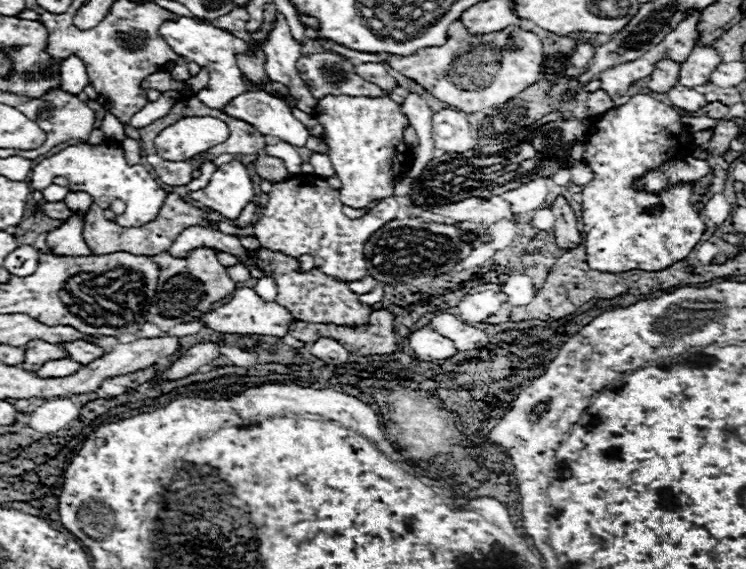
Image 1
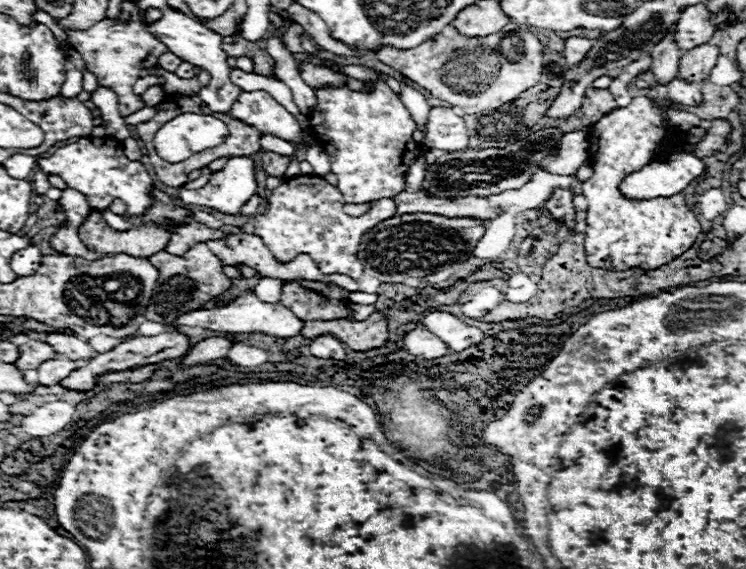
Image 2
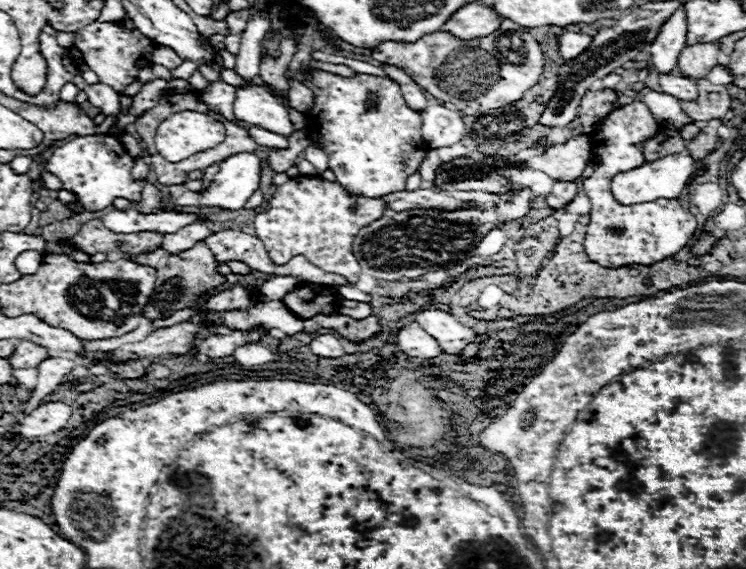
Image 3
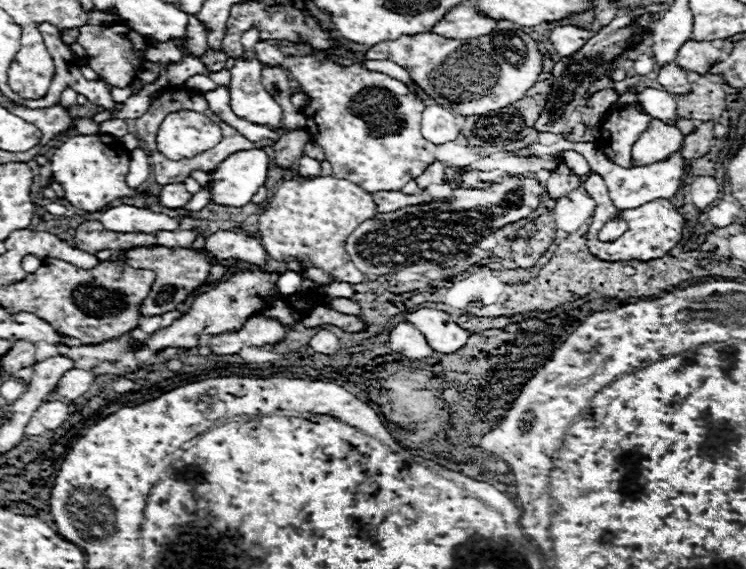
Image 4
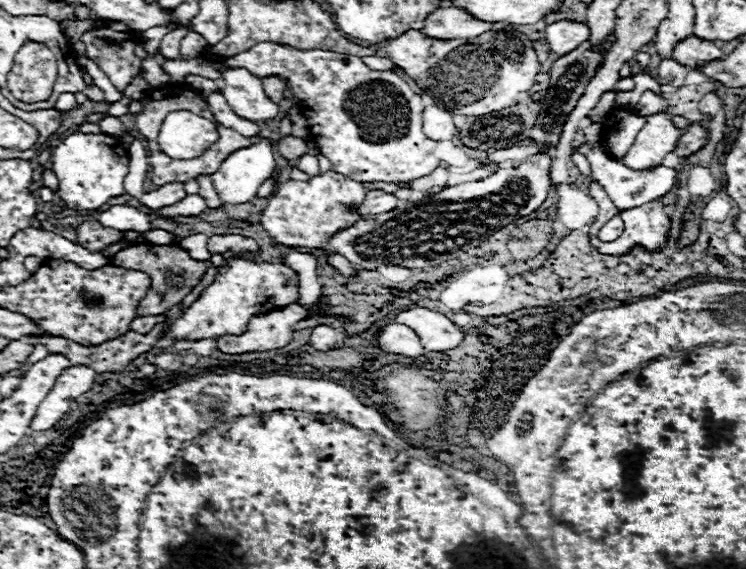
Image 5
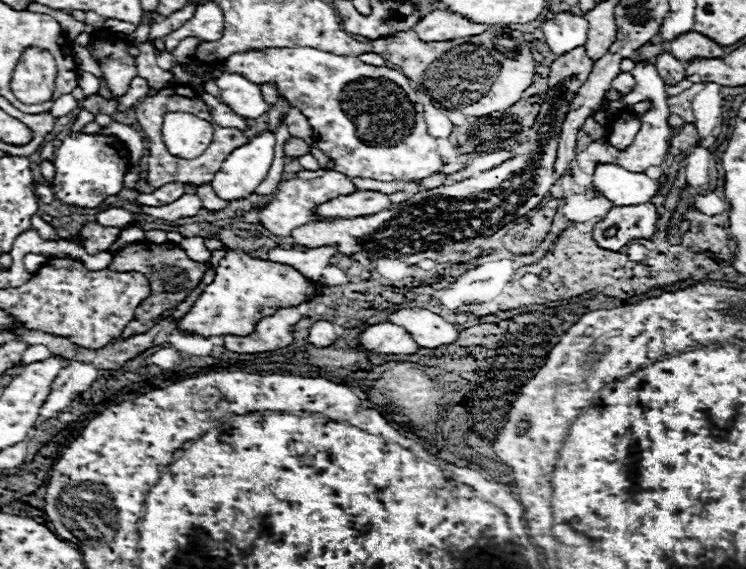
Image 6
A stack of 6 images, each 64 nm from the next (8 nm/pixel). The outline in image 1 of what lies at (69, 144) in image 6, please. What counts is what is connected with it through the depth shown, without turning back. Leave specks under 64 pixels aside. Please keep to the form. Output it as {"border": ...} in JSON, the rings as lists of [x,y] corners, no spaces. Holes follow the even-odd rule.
{"border":[[[106,140],[104,144],[98,144],[98,146],[80,142],[76,146],[68,146],[62,152],[42,160],[36,168],[32,168],[32,178],[30,178],[32,190],[42,192],[46,186],[50,186],[54,176],[64,176],[70,182],[70,190],[88,192],[94,204],[98,204],[102,210],[106,210],[112,204],[112,200],[116,198],[122,200],[126,204],[126,212],[116,216],[116,222],[124,228],[144,226],[146,222],[150,222],[158,214],[166,198],[166,192],[150,176],[150,172],[142,164],[128,166],[124,158],[124,150],[120,148],[118,142],[112,142],[112,140]]]}

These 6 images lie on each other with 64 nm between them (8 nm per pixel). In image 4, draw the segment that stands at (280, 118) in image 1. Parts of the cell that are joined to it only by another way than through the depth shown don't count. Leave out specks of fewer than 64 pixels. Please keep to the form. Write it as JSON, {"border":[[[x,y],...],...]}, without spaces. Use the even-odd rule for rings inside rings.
{"border":[[[252,28],[252,30],[248,30],[248,32],[244,32],[244,48],[246,48],[246,56],[248,58],[252,58],[254,56],[254,52],[252,52],[252,48],[254,48],[254,44],[256,42],[260,42],[260,38],[258,38],[258,30],[256,28]],[[236,60],[234,68],[230,68],[230,82],[226,86],[230,90],[230,106],[236,116],[262,126],[280,126],[282,108],[276,100],[264,90],[260,78],[260,62],[252,60]]]}

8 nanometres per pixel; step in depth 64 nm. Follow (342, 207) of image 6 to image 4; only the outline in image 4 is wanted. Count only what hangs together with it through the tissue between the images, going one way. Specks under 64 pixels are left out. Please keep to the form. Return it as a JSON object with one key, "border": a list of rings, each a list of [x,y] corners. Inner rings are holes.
{"border":[[[374,192],[370,196],[372,196],[374,204],[376,204],[376,212],[378,214],[382,214],[382,212],[394,212],[396,208],[402,208],[402,206],[408,206],[408,204],[422,204],[422,202],[434,200],[428,194],[406,196],[406,194],[400,194],[400,192]]]}

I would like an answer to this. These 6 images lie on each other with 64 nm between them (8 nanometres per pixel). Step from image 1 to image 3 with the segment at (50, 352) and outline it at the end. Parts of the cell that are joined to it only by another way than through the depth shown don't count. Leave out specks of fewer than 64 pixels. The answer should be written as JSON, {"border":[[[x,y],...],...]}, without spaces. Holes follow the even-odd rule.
{"border":[[[24,340],[16,346],[14,354],[8,358],[8,364],[14,370],[18,370],[18,368],[36,368],[40,364],[40,360],[44,360],[44,358],[48,358],[44,346]]]}

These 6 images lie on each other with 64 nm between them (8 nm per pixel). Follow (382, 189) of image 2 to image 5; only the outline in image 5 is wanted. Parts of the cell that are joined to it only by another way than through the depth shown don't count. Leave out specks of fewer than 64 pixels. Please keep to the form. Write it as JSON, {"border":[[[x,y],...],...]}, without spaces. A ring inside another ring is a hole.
{"border":[[[256,44],[242,54],[226,58],[224,68],[246,68],[252,76],[258,78],[278,76],[286,80],[294,98],[298,100],[300,112],[304,112],[308,126],[312,128],[310,132],[314,134],[314,142],[320,154],[332,162],[334,172],[340,172],[356,182],[410,182],[414,178],[428,176],[440,166],[440,160],[434,156],[436,142],[422,132],[422,100],[408,86],[404,76],[392,70],[370,70],[358,56],[346,56],[328,50],[298,50],[280,44]],[[348,112],[356,112],[356,116],[360,116],[360,124],[354,122]]]}

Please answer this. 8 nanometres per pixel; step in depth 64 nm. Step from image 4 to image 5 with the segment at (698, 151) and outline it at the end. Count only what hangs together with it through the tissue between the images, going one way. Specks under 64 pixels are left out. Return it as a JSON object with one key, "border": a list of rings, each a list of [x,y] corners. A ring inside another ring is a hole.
{"border":[[[690,124],[682,132],[680,140],[676,142],[674,154],[676,156],[690,156],[690,154],[698,152],[704,144],[706,144],[706,130],[702,126],[698,126],[698,124]]]}

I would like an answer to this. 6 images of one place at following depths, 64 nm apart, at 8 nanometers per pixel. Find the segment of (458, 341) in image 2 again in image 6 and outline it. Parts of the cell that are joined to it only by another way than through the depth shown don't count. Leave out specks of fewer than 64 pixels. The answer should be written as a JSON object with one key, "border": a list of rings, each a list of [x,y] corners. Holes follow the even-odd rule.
{"border":[[[402,308],[388,314],[388,322],[402,326],[422,348],[438,348],[458,338],[458,326],[424,308]]]}

